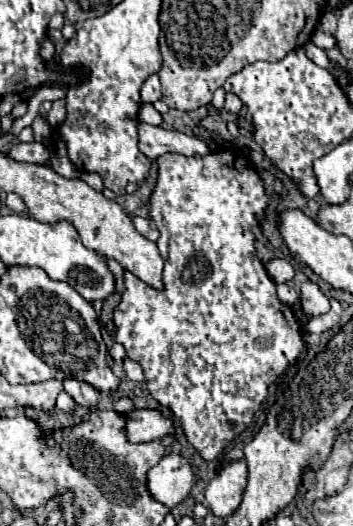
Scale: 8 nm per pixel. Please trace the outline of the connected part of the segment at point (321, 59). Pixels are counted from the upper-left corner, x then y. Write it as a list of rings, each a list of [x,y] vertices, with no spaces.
[[[306,44],[306,54],[308,54],[308,58],[312,60],[312,62],[316,62],[318,66],[322,66],[322,68],[330,68],[330,60],[328,60],[328,56],[326,56],[326,52],[322,50],[322,48],[316,48],[314,44]]]

